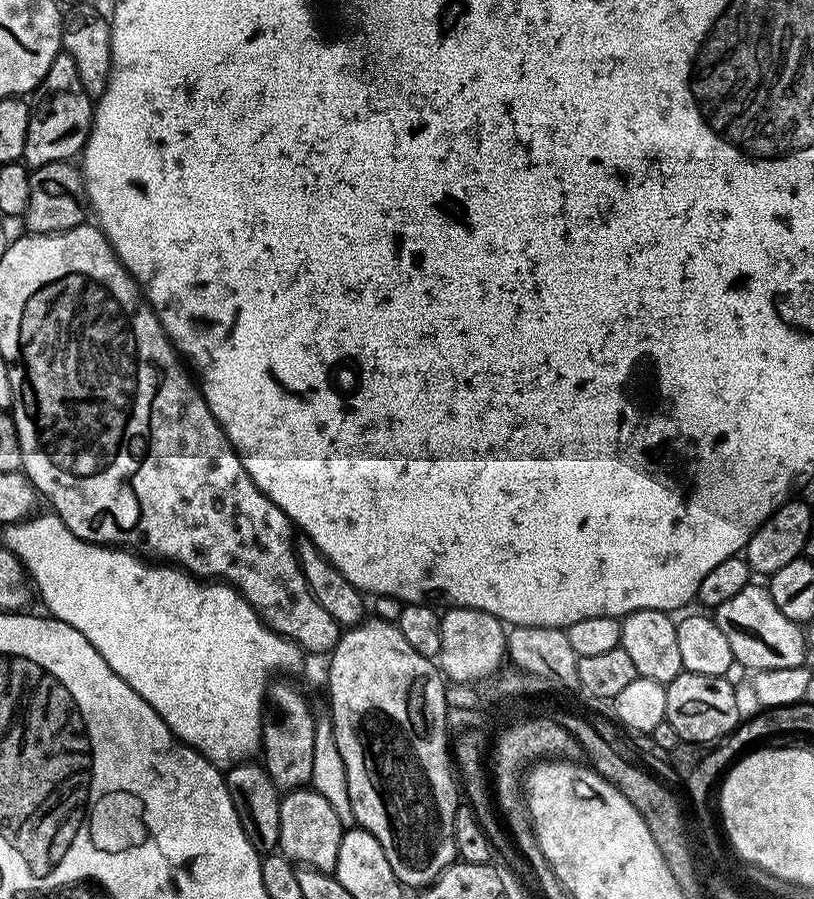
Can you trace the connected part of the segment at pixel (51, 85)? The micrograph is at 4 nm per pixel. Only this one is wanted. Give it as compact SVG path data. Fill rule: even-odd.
M61 54L54 58L46 78L35 90L34 99L28 113L23 163L33 170L48 163L71 161L71 156L75 152L77 155L88 140L87 132L92 128L94 111L93 97L84 93L71 56Z

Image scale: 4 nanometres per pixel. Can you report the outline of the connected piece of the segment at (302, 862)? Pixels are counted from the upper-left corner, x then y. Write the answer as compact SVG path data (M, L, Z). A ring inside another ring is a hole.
M311 787L289 792L280 802L279 851L300 866L316 868L319 872L335 873L338 862L338 846L346 829L322 794Z

